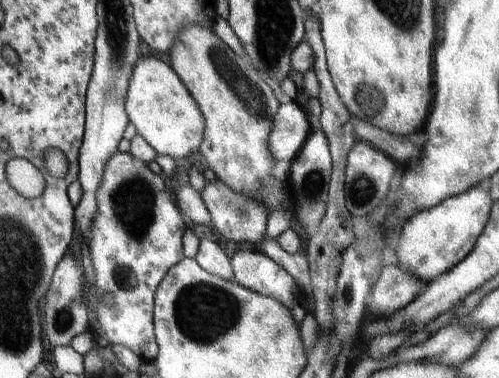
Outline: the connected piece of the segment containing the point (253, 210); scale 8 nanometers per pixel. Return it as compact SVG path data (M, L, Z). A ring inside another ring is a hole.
M217 179L215 182L206 181L204 189L199 194L209 211L213 226L219 234L233 242L251 242L257 244L266 234L266 222L268 208L265 203L258 201L249 195L238 193L230 189L223 181Z

